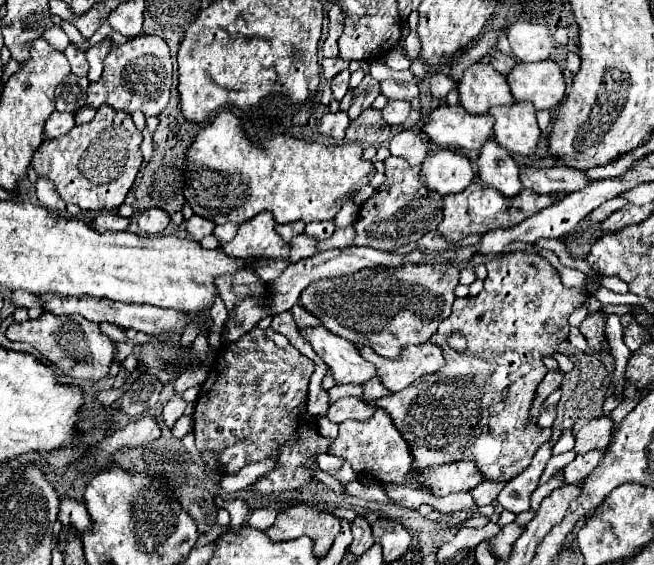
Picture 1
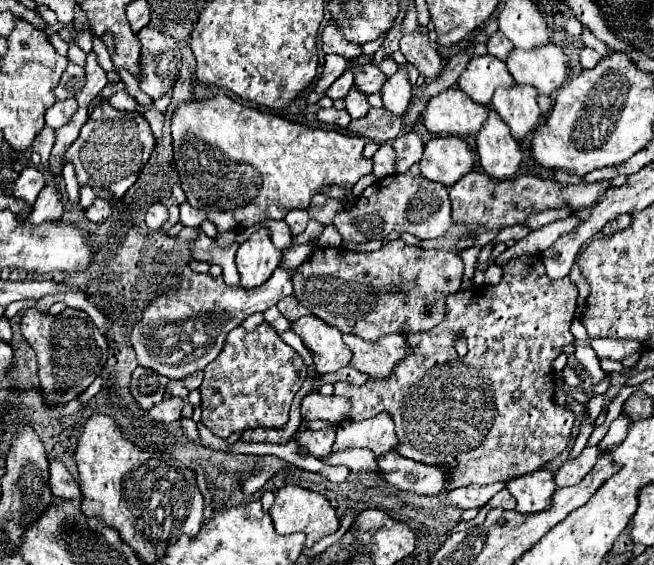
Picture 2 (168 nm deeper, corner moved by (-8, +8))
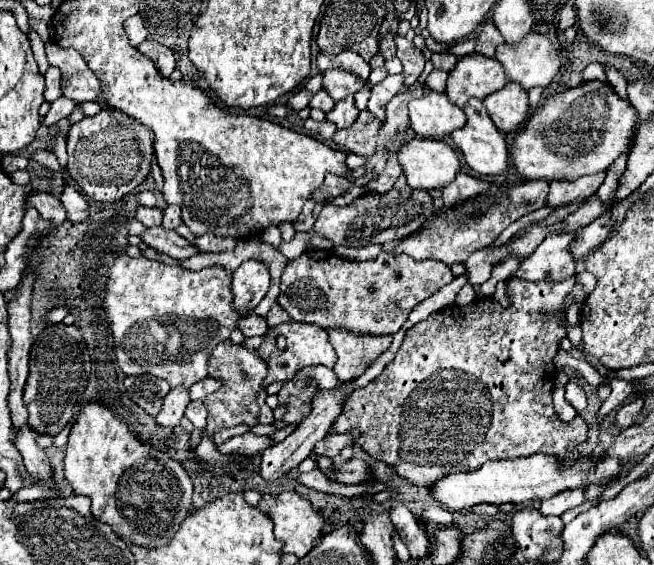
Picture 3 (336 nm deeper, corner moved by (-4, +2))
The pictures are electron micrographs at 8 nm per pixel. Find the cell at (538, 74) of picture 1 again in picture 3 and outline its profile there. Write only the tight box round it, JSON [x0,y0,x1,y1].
[495,33,561,91]

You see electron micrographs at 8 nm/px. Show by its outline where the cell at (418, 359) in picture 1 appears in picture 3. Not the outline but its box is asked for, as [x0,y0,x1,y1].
[329,329,391,383]

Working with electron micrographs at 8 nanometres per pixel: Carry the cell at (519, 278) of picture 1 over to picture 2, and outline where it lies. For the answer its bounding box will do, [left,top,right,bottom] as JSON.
[335,255,577,489]

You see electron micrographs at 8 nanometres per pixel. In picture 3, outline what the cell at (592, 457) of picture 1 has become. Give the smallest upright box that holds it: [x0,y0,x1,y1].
[541,489,585,515]

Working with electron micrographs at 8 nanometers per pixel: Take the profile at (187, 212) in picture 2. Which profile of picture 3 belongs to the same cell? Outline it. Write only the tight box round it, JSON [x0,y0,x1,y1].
[163,205,183,229]

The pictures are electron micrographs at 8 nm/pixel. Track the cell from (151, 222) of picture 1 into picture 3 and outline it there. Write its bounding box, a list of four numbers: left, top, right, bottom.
[137,207,163,227]

